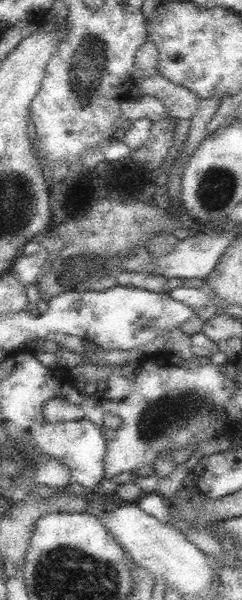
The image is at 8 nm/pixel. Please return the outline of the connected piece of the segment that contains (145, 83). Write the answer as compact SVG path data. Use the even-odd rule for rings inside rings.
M159 74L150 78L140 77L134 85L143 90L143 95L151 95L164 103L167 117L172 119L190 119L201 100L188 89L171 83Z

